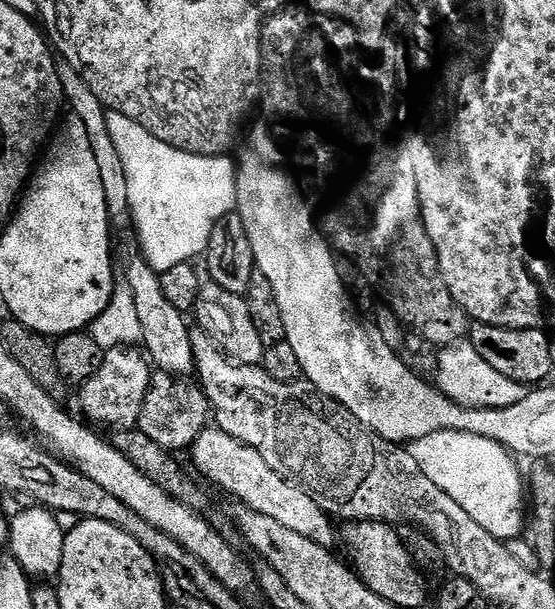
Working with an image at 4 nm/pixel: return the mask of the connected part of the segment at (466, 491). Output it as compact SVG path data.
M439 431L423 439L412 442L408 451L415 463L439 487L447 491L483 531L495 535L499 541L512 542L512 537L520 538L527 524L523 502L523 473L517 470L518 462L508 449L491 439L459 431Z

